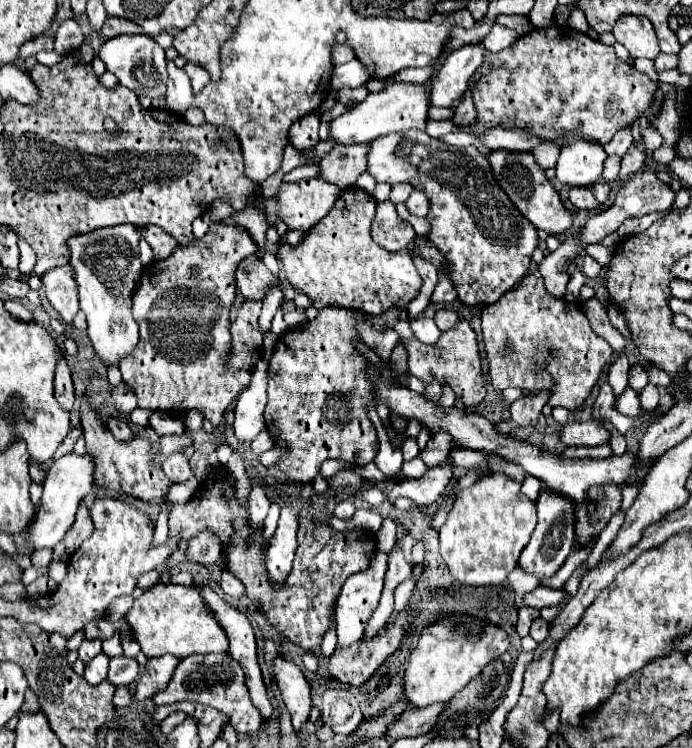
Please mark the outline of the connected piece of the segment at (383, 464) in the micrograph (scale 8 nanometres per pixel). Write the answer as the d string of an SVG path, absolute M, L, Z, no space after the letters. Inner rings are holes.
M376 402L367 404L367 410L368 416L376 428L380 445L374 463L385 477L391 480L397 476L398 470L401 470L404 462L403 455L400 449L391 446L383 423L377 415Z

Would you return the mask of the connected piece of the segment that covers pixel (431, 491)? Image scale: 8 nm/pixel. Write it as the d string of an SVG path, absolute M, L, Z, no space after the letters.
M448 459L448 463L442 463L434 469L428 469L418 479L404 479L400 481L394 491L398 497L408 497L420 507L432 505L448 487L448 483L454 479L454 463Z

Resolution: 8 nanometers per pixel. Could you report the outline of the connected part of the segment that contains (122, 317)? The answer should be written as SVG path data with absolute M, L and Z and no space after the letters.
M118 225L94 229L84 235L70 237L70 267L74 281L78 283L80 309L88 317L88 335L94 345L94 351L104 361L104 365L116 365L122 357L134 351L138 343L138 325L132 319L132 293L140 281L142 265L138 259L136 243L128 241L126 233L120 235L120 253L118 253Z

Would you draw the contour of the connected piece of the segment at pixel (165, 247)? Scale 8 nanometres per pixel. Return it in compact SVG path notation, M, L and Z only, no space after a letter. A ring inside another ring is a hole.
M144 227L142 237L152 247L156 259L166 259L176 249L176 241L168 233L164 233L162 227Z

